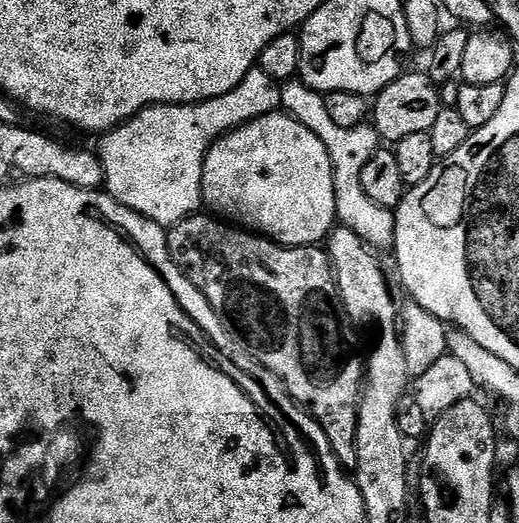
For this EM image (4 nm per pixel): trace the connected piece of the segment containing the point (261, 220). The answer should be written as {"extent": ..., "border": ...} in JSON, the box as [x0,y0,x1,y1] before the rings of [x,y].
{"extent":[202,112,338,246],"border":[[[275,112],[273,114],[262,114],[256,120],[246,122],[242,126],[237,126],[229,134],[224,134],[216,139],[208,156],[204,160],[204,176],[202,177],[202,200],[207,211],[213,212],[217,217],[231,223],[237,224],[243,230],[249,230],[255,234],[261,234],[263,238],[270,239],[271,242],[279,242],[281,246],[316,246],[323,240],[329,239],[330,231],[335,229],[338,222],[338,197],[334,187],[334,165],[332,156],[316,136],[300,120],[296,120],[285,112]]]}

